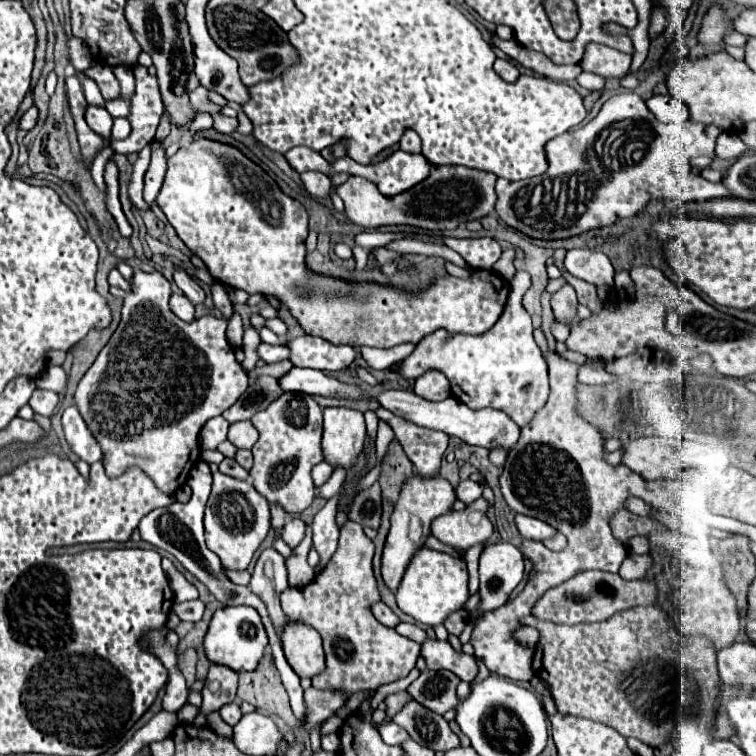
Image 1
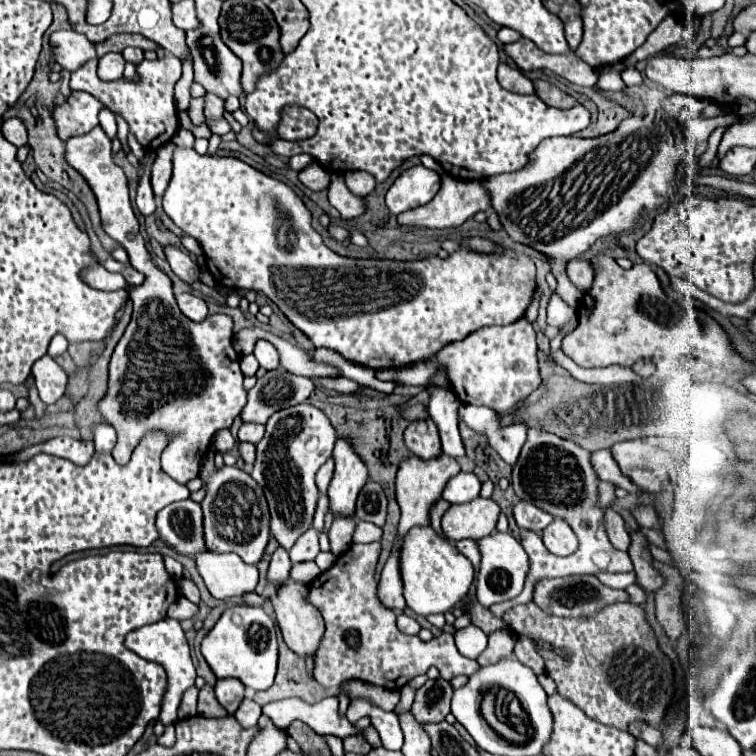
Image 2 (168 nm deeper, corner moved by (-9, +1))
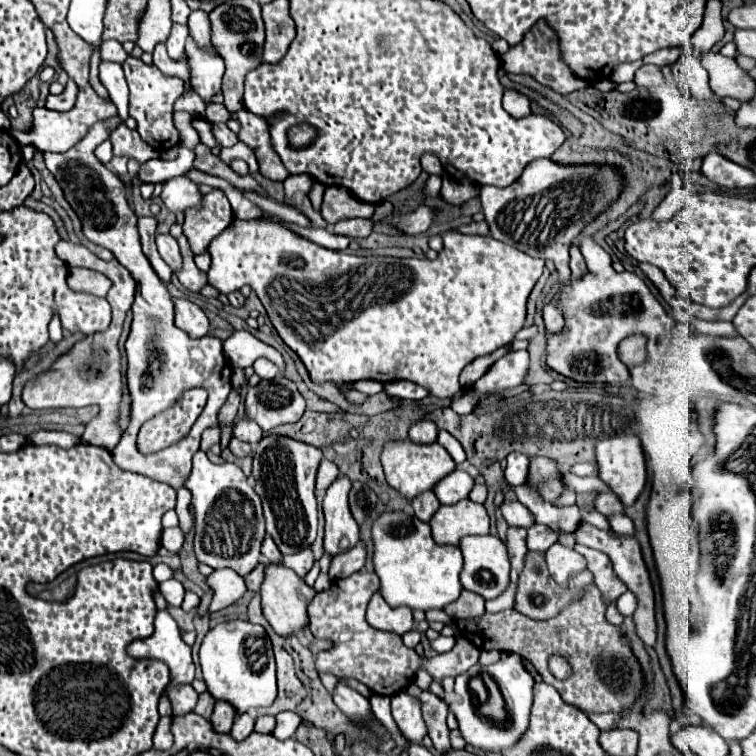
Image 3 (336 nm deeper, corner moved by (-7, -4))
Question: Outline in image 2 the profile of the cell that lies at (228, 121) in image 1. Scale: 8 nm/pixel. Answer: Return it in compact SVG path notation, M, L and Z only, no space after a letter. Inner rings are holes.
M212 92L204 94L204 116L206 118L224 118L224 100Z

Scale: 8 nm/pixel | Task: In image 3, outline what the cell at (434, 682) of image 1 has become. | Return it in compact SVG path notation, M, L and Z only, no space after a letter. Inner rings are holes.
M414 683L406 689L410 695L418 697L422 703L422 717L428 727L428 735L434 743L434 747L444 753L450 751L450 737L448 737L448 727L446 727L446 717L448 717L448 705L444 699L436 697L432 691L422 691Z

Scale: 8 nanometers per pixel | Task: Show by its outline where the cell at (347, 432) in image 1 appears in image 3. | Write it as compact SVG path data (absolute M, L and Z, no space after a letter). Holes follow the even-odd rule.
M340 475L326 491L322 507L326 517L326 537L324 549L330 555L338 555L348 551L358 543L358 523L350 515L348 493L352 489L352 481Z

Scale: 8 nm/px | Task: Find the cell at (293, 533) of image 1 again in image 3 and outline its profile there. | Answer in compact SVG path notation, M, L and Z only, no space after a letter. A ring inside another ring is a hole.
M308 547L308 549L298 551L298 553L294 553L294 555L286 555L282 563L284 563L286 567L290 567L296 575L304 577L304 575L312 569L312 565L314 565L314 553L312 553L312 549Z

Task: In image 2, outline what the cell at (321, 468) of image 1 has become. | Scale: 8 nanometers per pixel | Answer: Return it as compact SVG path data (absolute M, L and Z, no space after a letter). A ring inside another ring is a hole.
M330 458L330 460L318 470L318 474L316 474L316 484L318 484L318 490L320 490L322 496L326 494L326 488L328 488L328 484L330 484L330 480L332 480L332 472L334 472L334 460Z

